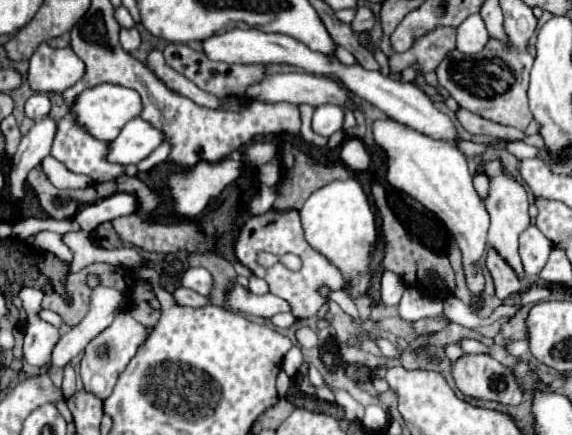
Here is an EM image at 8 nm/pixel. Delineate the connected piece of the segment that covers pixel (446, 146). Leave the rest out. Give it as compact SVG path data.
M389 119L373 123L375 141L387 153L387 181L411 195L425 209L435 213L447 229L453 233L465 265L465 277L471 291L481 291L485 279L477 267L485 247L487 247L487 229L489 229L489 213L485 209L485 201L473 191L473 175L467 167L467 157L451 143L437 143L437 139L425 139L425 135Z

